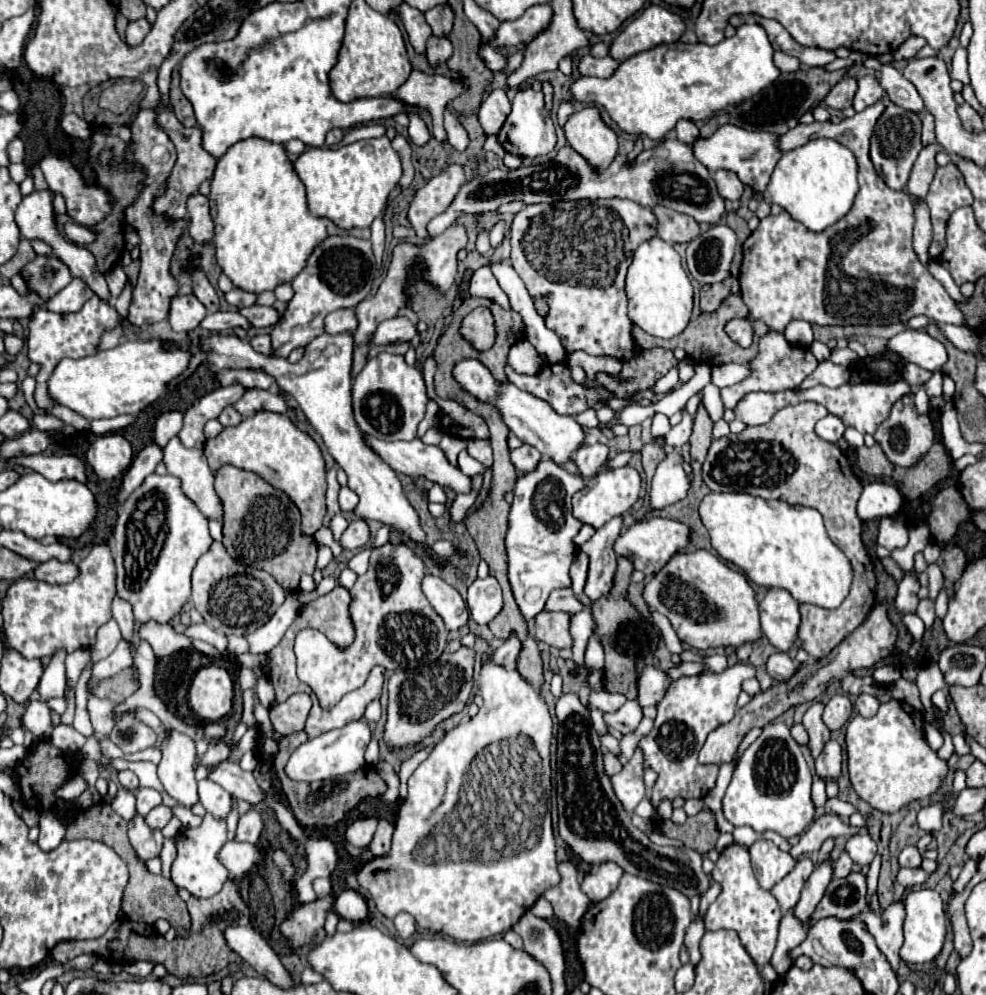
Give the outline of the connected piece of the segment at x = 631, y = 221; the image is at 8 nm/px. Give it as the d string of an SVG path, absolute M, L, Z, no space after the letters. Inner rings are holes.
M621 198L531 204L517 212L511 226L511 266L523 278L533 298L547 296L549 314L545 316L545 324L563 340L563 348L569 354L583 350L587 354L613 356L619 360L629 360L639 354L631 336L623 288L633 252L641 242L657 234L655 224L655 216L649 208ZM613 212L617 212L621 224L627 228L627 238L623 242L619 242L619 228L615 234Z

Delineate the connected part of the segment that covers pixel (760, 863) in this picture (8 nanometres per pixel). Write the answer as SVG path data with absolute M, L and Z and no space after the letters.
M767 840L755 842L749 848L749 854L753 872L765 890L771 890L781 878L785 878L797 862L789 852L779 850L773 842Z

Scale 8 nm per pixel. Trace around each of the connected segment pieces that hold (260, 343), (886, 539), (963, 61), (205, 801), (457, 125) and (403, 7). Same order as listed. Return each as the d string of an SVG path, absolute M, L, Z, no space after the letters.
M263 334L263 336L253 336L249 344L251 344L253 350L257 350L259 354L267 354L267 356L269 356L269 354L273 352L273 348L271 348L271 338L269 338L267 334Z
M881 518L879 522L879 536L877 536L877 544L885 546L887 550L895 550L895 548L903 548L909 540L909 526L903 518Z
M957 48L955 56L953 56L953 66L951 66L951 78L953 80L961 80L963 84L969 84L969 74L967 74L967 50L965 48Z
M201 780L199 782L199 798L201 798L201 804L205 806L205 810L209 814L213 814L215 818L225 820L229 816L231 806L233 806L231 794L225 792L221 786L217 786L215 782Z
M445 110L445 130L447 130L447 140L455 150L465 150L469 146L469 134L451 110Z
M405 2L395 6L391 12L403 22L413 48L417 52L425 52L425 44L427 44L427 40L431 36L431 26L425 22L423 12L419 12L417 8L413 8L413 6L405 4Z

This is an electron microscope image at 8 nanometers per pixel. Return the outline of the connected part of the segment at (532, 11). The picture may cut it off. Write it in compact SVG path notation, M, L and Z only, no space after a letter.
M551 4L533 6L521 18L513 20L513 22L501 22L501 26L495 34L495 40L489 44L493 48L505 48L505 46L531 42L537 34L541 34L541 30L547 30L551 18L553 18Z

